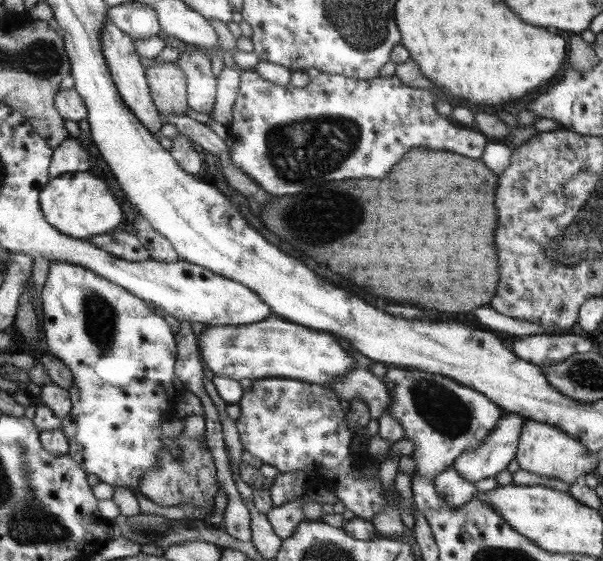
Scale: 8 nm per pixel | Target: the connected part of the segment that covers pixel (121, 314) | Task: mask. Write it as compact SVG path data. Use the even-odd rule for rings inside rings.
M52 261L50 262L50 269L48 271L48 279L43 287L40 295L42 300L42 318L43 330L45 332L48 351L52 356L58 358L66 366L70 367L72 375L74 375L74 382L70 386L70 399L72 402L72 411L68 417L61 420L61 430L64 432L66 439L69 440L69 454L70 458L74 459L86 472L89 472L91 477L98 482L106 482L113 487L133 488L140 486L141 477L154 464L157 464L159 453L164 449L164 444L160 440L161 422L174 415L173 409L176 406L176 397L181 397L180 385L176 381L176 341L174 334L170 330L170 324L164 320L162 316L156 316L146 304L144 299L138 298L130 294L126 289L118 286L108 279L102 278L102 275L94 273L93 270L88 270L86 267L76 265L76 263L69 263L66 261Z

